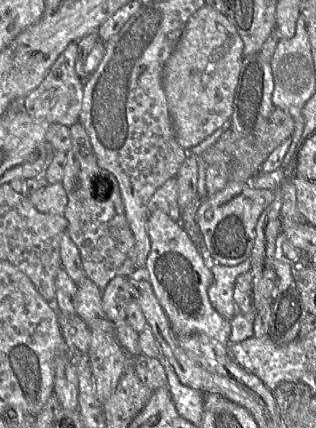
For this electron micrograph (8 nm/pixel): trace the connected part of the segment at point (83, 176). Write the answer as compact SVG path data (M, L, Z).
M77 123L71 125L69 129L72 145L66 152L64 176L61 181L68 198L63 213L68 222L66 232L79 249L82 267L87 278L98 288L103 289L115 277L132 276L138 270L136 267L135 238L126 218L116 178L98 166L97 158L84 127Z

